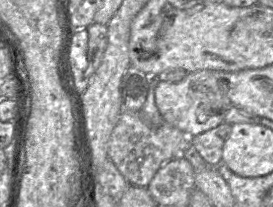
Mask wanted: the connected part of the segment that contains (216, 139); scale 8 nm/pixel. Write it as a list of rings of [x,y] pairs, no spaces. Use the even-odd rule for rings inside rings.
[[[223,122],[213,129],[191,137],[192,147],[211,166],[222,163],[222,148],[229,136],[231,126]]]

